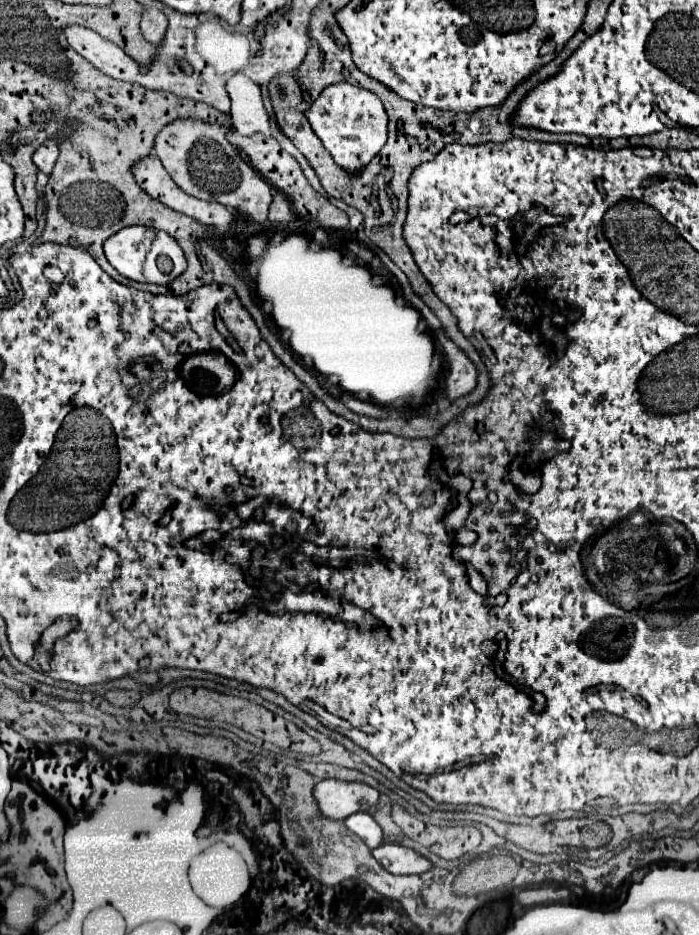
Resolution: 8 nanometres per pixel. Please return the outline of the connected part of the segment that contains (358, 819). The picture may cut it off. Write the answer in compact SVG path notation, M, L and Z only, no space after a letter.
M359 812L359 814L351 814L343 820L345 828L353 834L357 834L369 848L377 848L383 842L383 832L377 826L377 822L373 820L373 816L369 816L367 812Z

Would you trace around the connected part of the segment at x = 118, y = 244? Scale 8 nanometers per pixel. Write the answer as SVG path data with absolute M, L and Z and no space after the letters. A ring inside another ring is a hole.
M145 226L123 228L105 240L103 250L109 264L121 276L141 284L169 284L187 268L187 260L181 246L175 242L175 238L157 228L145 228Z

